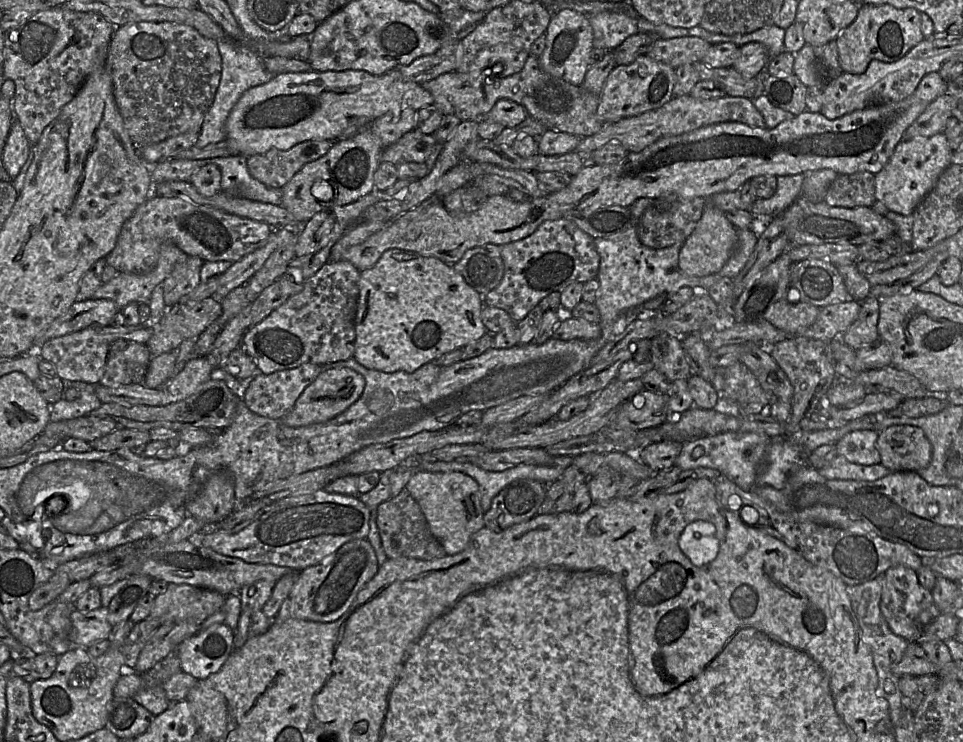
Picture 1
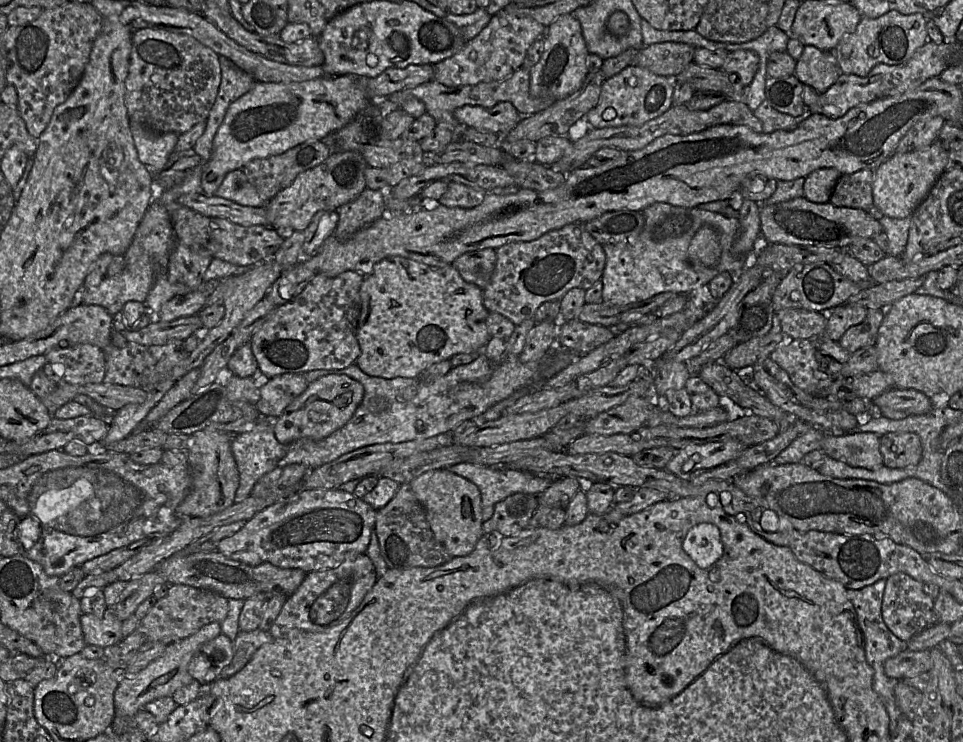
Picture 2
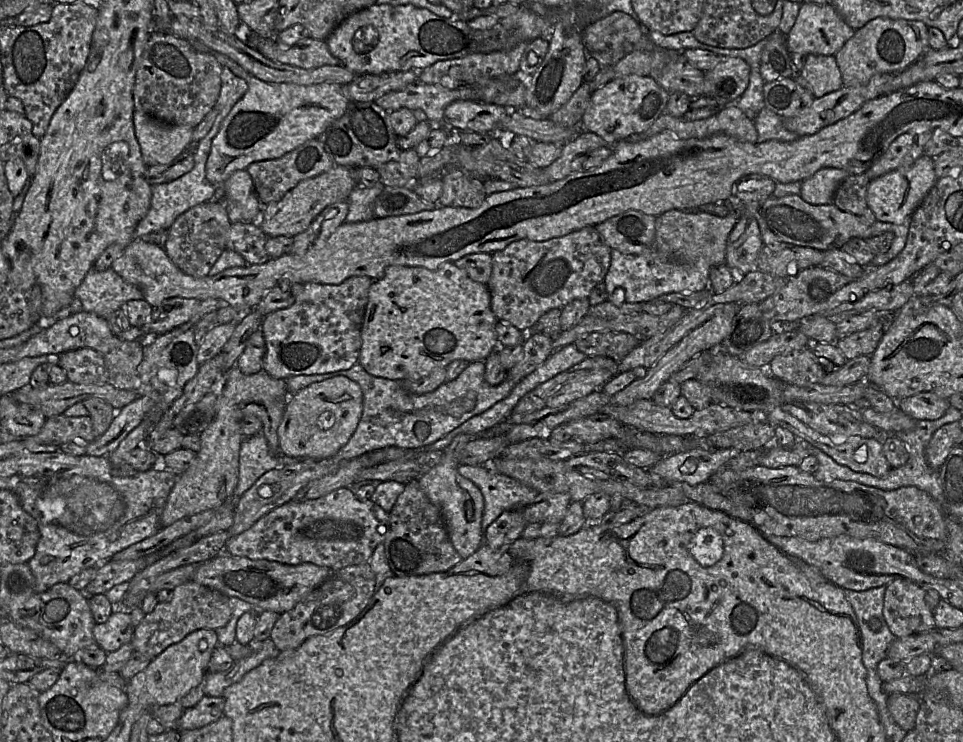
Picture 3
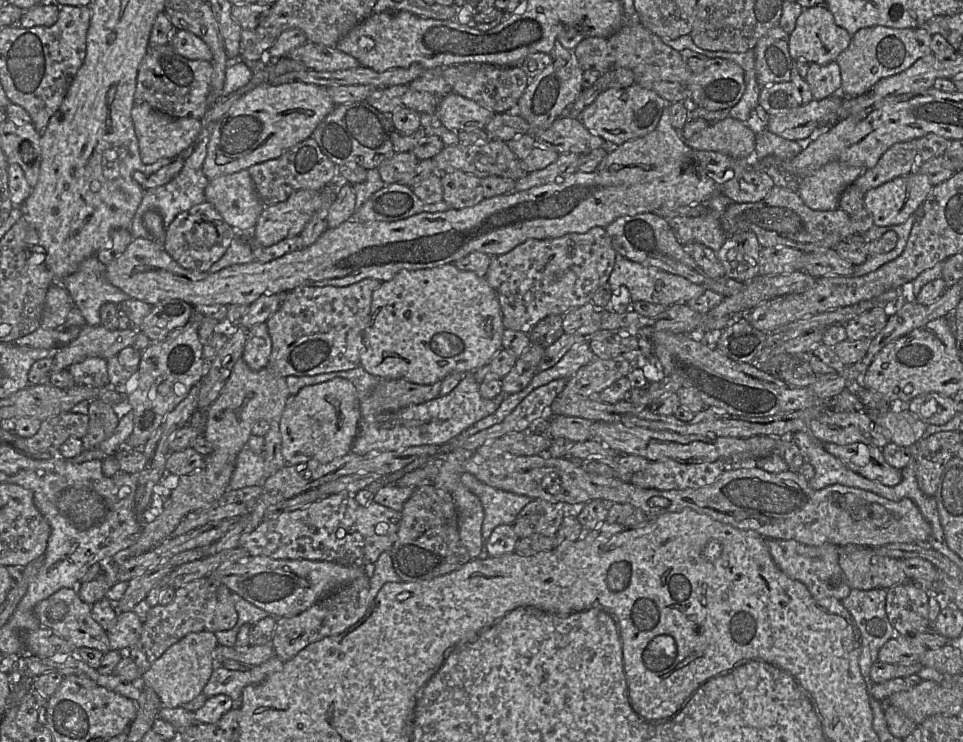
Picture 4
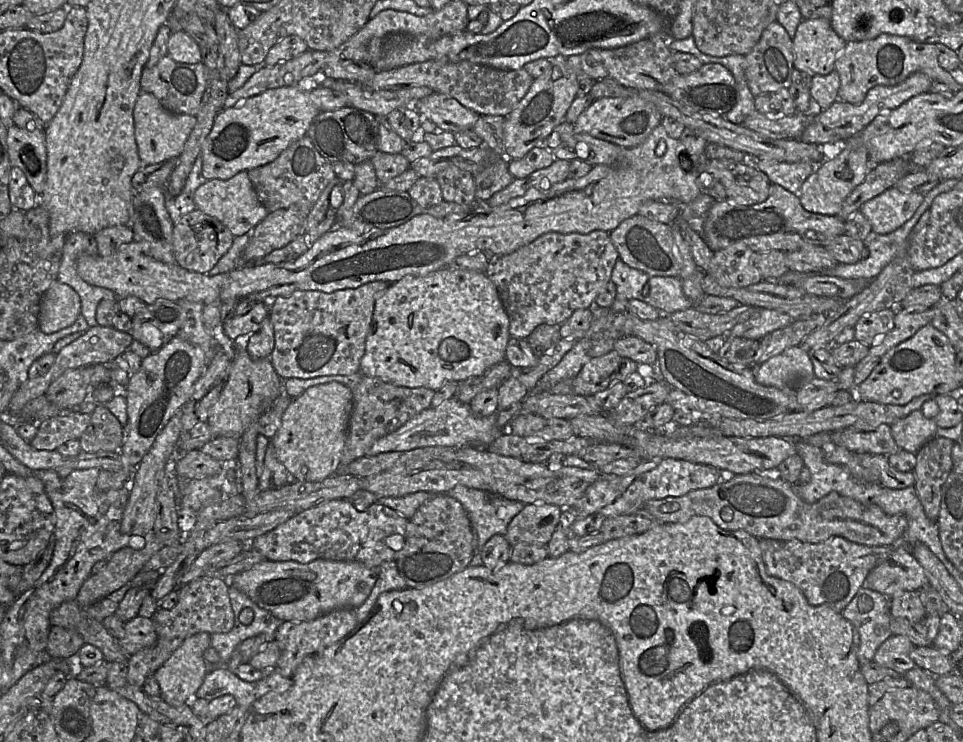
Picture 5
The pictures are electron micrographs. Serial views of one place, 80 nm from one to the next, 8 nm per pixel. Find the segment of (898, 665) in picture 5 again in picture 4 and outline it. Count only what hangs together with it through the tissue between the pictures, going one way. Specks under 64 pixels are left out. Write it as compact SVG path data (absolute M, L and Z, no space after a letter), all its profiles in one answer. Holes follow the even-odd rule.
M896 634L878 652L878 661L910 665L919 662L928 648L914 636Z

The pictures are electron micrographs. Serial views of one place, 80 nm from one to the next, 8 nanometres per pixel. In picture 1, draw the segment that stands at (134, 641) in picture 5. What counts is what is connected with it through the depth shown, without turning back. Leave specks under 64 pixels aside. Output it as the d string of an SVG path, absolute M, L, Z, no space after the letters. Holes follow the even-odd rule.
M100 607L89 612L80 612L74 609L70 618L72 622L71 644L85 649L108 639L113 630L108 622L108 609L106 607Z

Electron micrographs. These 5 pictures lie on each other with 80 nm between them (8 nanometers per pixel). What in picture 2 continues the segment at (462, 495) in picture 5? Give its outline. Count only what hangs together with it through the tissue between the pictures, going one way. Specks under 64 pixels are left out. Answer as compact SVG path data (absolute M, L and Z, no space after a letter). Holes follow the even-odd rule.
M463 462L447 468L479 488L482 522L492 517L495 505L505 498L516 493L539 495L552 484L552 479L549 477L509 467Z

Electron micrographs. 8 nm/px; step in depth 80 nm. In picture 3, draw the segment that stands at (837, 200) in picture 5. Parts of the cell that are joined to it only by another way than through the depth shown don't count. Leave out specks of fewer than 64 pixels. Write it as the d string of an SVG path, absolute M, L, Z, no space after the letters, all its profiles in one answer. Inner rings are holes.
M822 168L802 181L800 196L813 205L830 204L836 189L849 175L843 169Z

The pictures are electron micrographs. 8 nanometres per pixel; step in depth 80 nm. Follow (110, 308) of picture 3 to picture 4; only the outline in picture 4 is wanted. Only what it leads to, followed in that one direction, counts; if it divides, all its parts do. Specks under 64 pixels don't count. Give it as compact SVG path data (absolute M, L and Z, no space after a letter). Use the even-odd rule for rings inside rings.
M97 255L83 260L78 269L60 284L68 291L89 326L101 324L99 311L104 303L119 305L122 301L130 299L126 293L107 280L106 266L98 260Z

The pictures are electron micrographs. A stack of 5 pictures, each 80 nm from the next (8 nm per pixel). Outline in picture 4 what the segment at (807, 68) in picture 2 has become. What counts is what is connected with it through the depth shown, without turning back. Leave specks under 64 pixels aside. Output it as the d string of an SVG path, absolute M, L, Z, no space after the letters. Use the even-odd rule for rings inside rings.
M836 60L827 65L809 63L806 81L816 100L837 94L840 92L842 84L840 67Z

